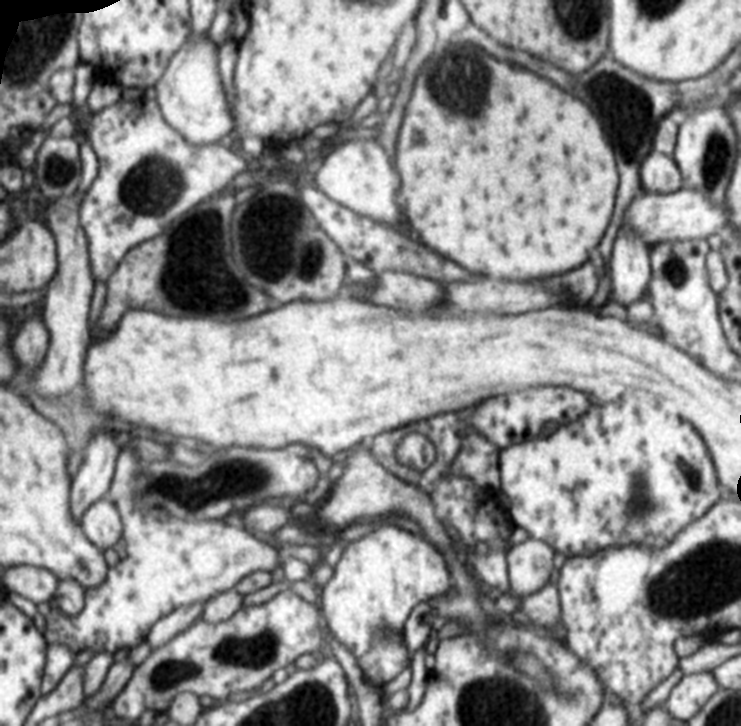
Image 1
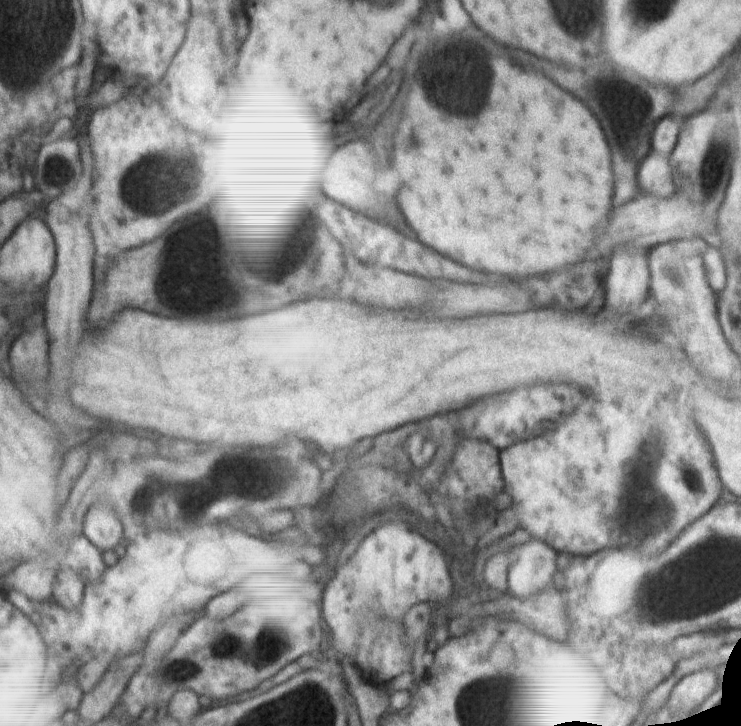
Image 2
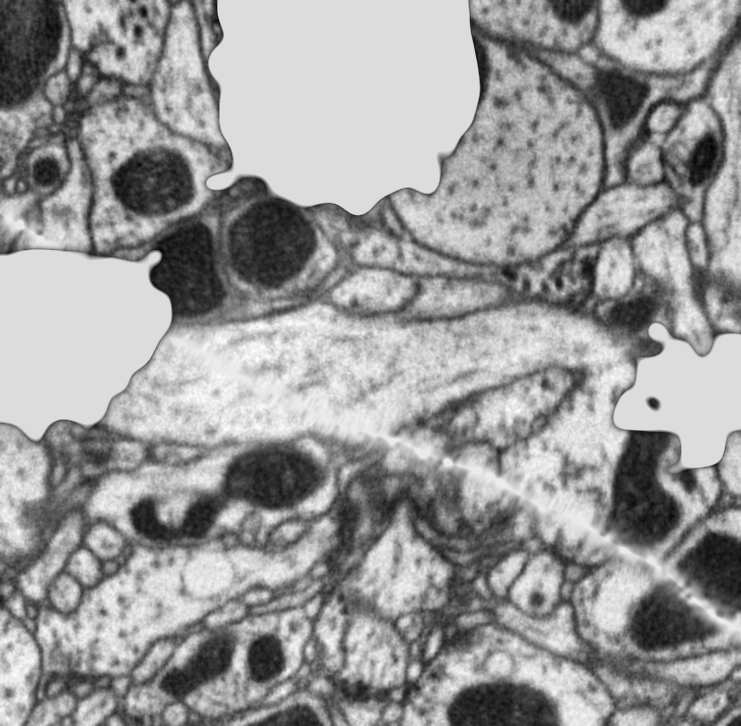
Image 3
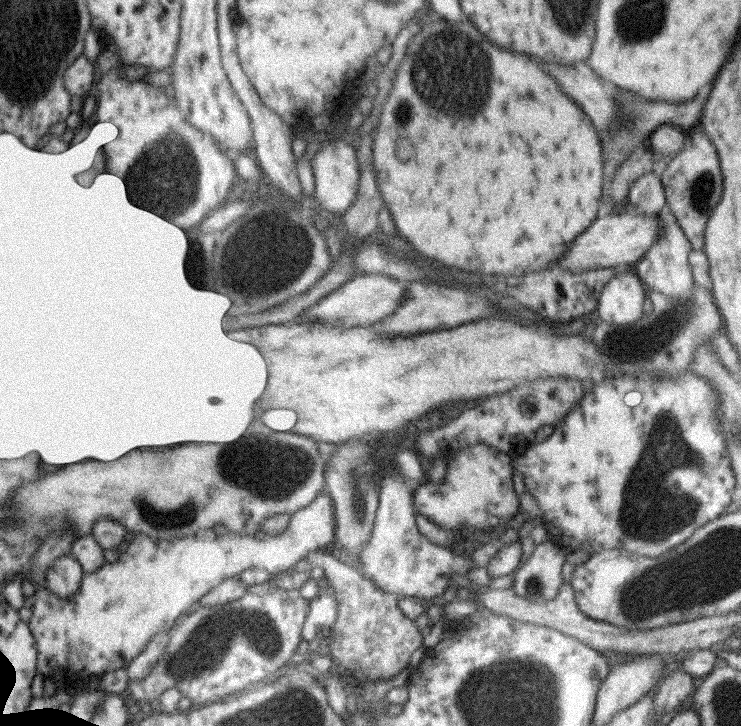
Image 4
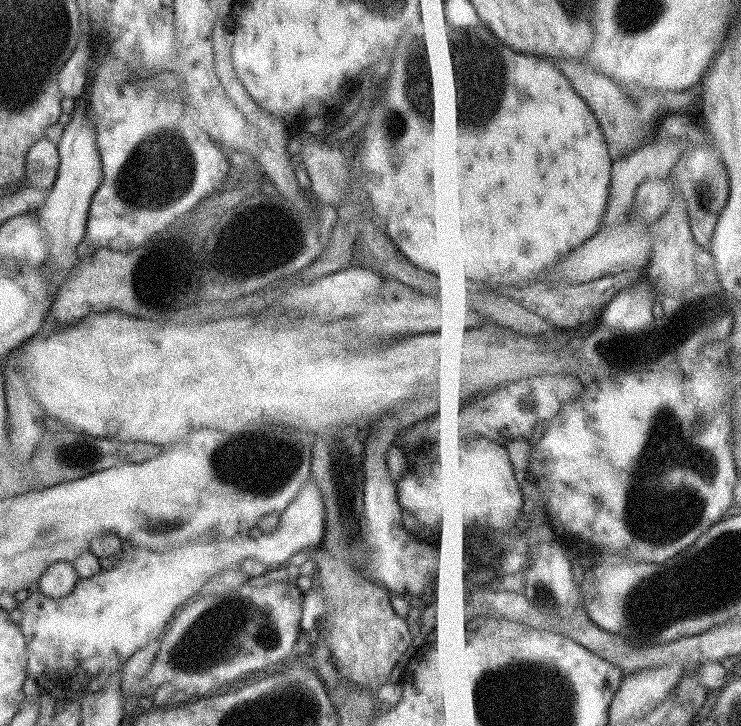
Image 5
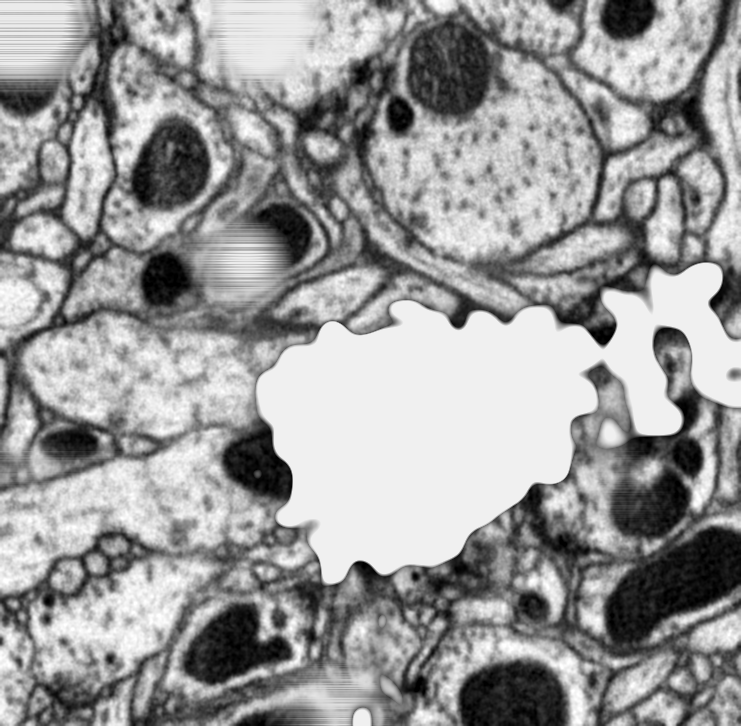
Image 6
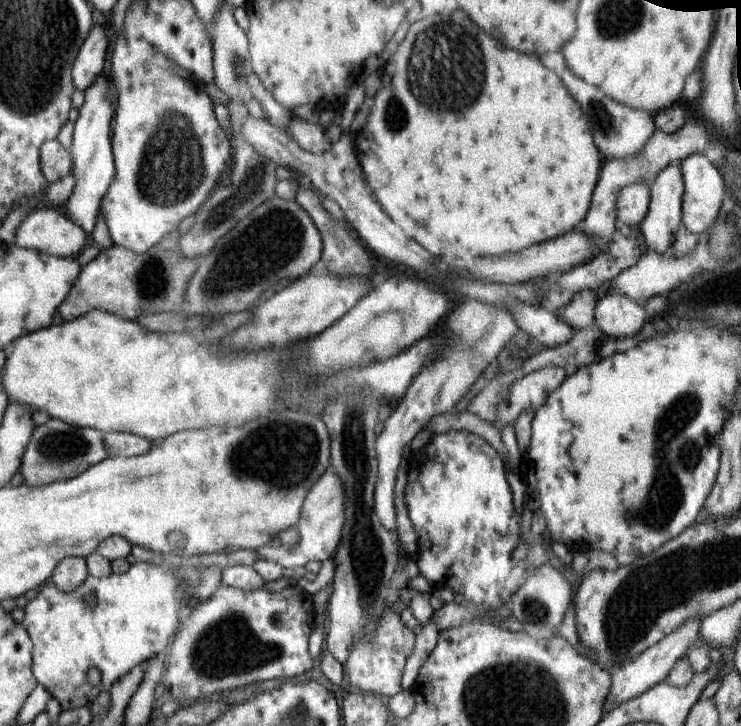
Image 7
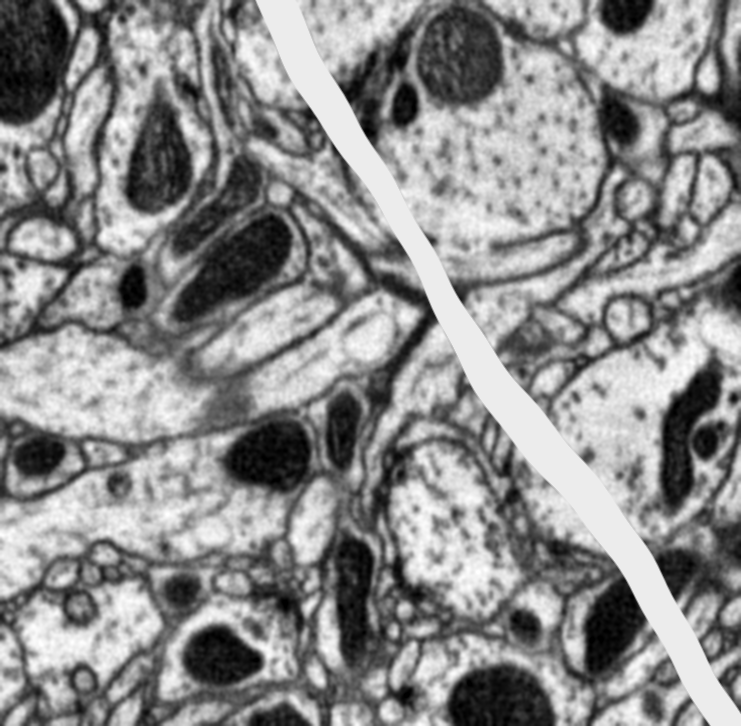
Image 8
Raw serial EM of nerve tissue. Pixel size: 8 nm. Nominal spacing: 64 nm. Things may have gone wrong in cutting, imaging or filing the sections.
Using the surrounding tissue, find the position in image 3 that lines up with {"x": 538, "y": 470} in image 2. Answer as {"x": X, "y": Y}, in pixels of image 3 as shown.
{"x": 537, "y": 471}

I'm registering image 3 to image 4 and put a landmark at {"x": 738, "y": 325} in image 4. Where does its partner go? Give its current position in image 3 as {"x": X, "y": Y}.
{"x": 723, "y": 298}

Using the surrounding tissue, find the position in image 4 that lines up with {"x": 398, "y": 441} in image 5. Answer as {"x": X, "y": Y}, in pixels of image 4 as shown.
{"x": 414, "y": 448}

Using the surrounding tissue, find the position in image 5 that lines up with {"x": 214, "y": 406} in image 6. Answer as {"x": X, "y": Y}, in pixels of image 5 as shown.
{"x": 204, "y": 407}

